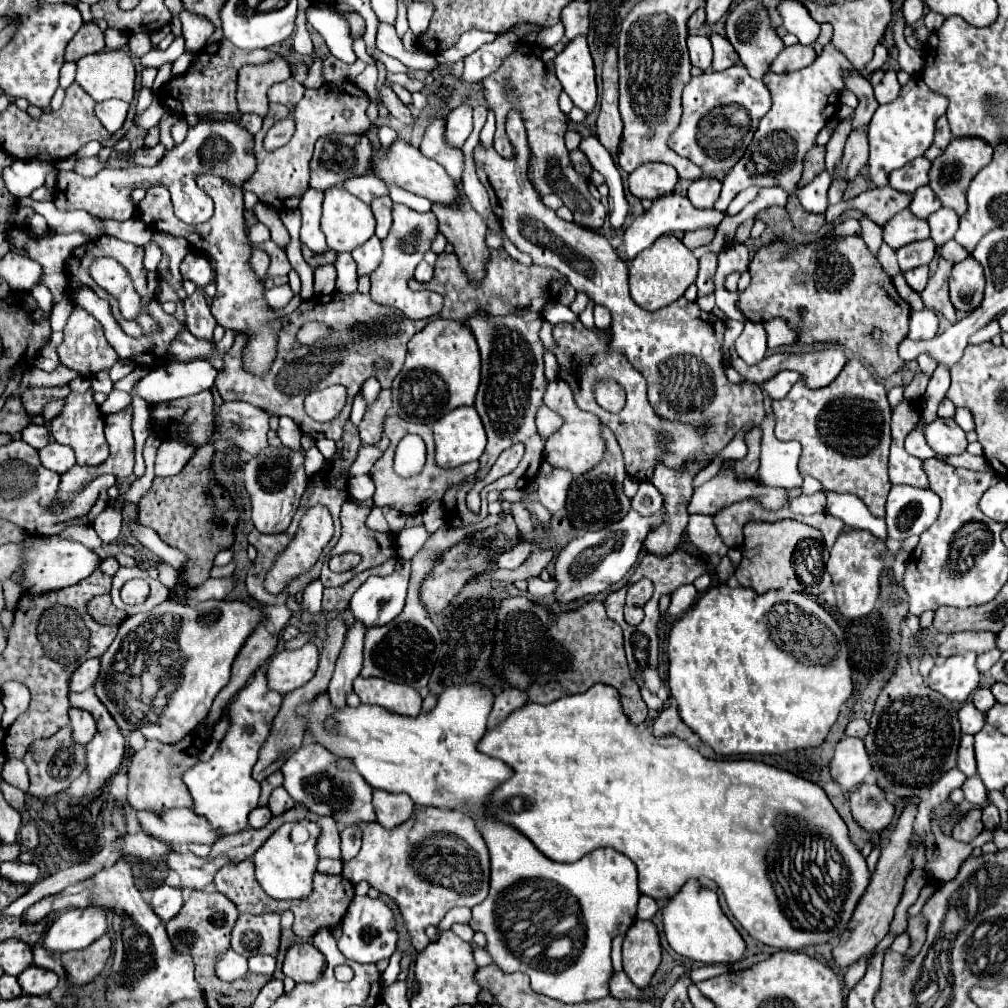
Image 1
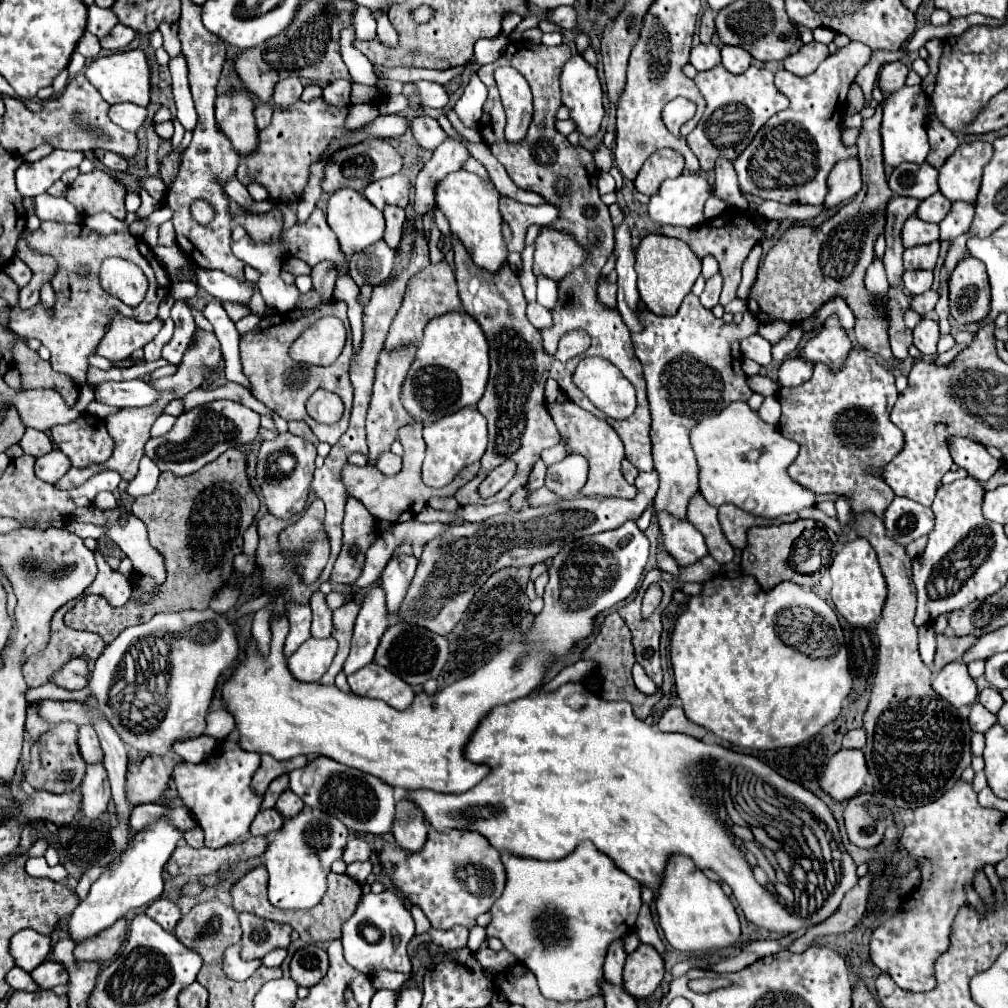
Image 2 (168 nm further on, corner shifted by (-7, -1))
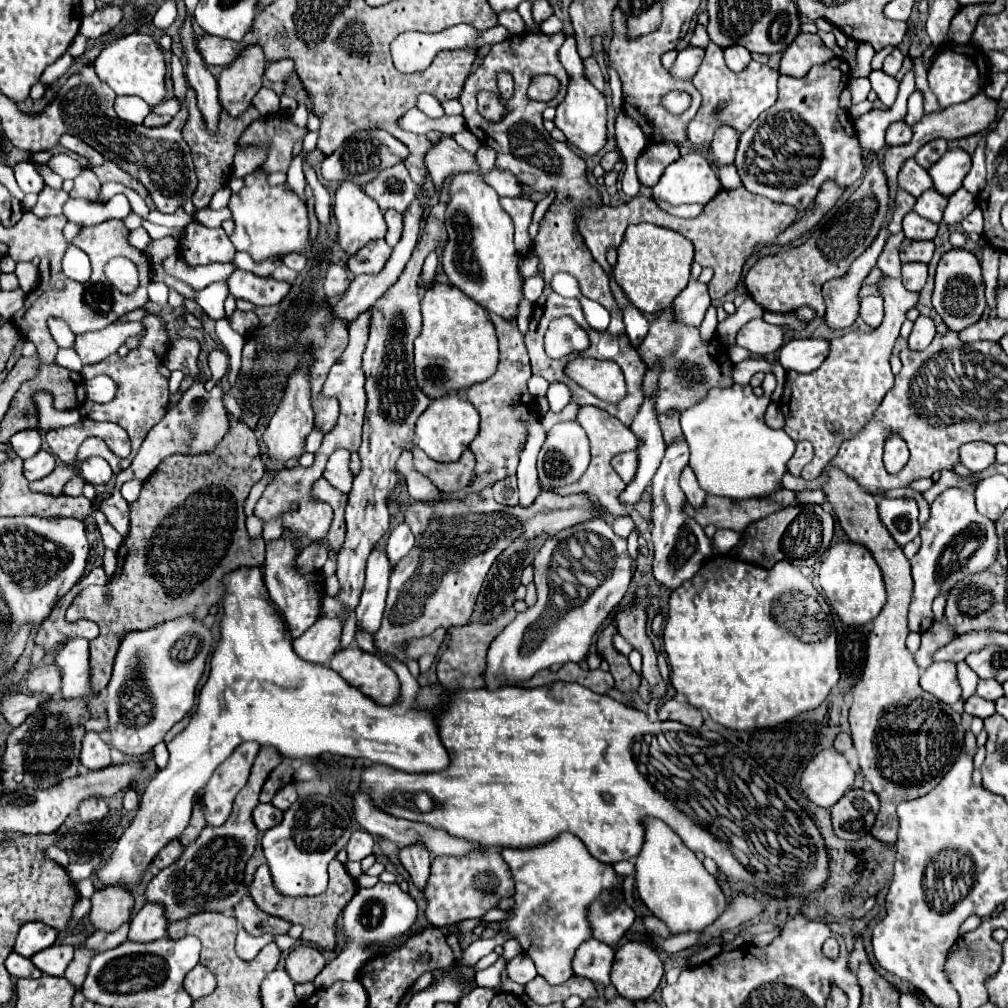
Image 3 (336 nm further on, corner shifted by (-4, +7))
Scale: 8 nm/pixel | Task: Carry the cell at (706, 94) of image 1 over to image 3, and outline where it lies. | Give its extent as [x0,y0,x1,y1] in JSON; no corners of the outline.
[687,43,779,147]

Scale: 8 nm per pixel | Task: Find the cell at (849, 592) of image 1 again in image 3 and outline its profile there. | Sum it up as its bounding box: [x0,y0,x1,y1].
[819,543,885,627]

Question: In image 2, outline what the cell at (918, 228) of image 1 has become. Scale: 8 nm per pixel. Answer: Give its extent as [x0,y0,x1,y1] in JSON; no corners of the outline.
[902,215,940,247]

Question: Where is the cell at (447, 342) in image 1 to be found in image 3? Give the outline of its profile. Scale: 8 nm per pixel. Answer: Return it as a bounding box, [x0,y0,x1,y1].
[415,283,497,399]

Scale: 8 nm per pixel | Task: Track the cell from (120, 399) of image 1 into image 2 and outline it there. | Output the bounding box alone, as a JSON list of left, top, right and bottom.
[86,401,120,417]

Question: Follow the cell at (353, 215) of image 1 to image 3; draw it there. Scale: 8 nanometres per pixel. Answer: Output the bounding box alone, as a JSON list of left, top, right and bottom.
[333,183,387,255]

